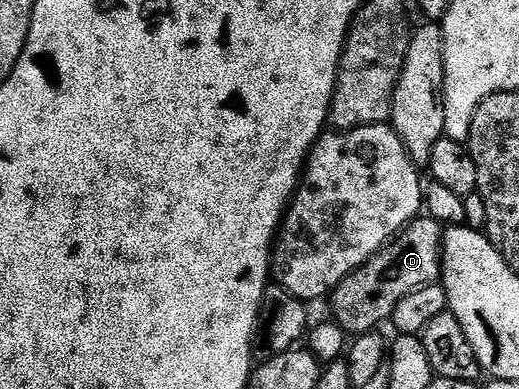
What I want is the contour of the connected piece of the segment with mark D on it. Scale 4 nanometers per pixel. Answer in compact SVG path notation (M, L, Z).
M428 215L418 216L409 222L388 245L363 267L359 267L343 283L333 289L327 304L333 308L332 320L336 321L346 334L360 335L374 332L392 318L399 299L419 291L419 287L435 285L441 279L441 238L443 226Z

